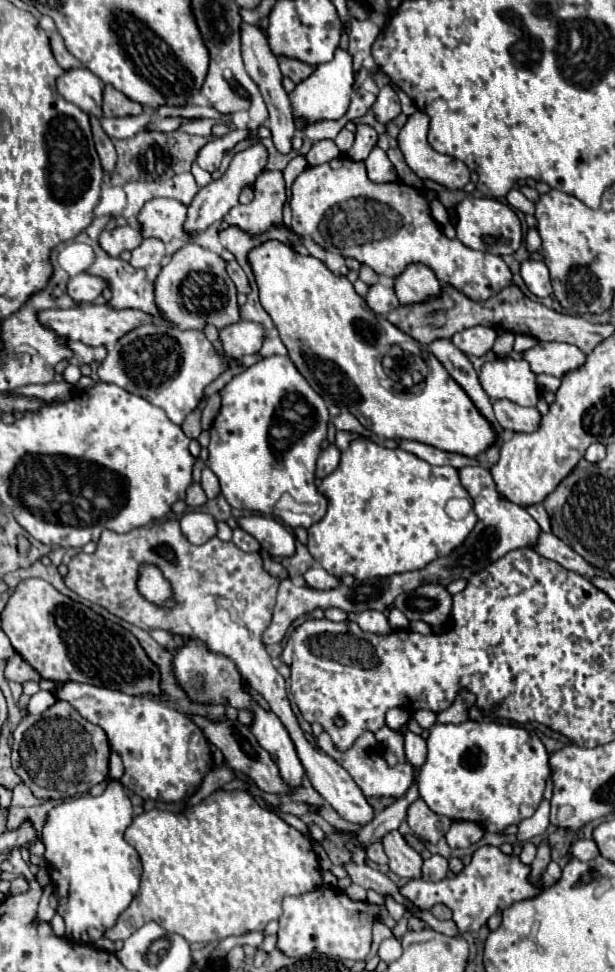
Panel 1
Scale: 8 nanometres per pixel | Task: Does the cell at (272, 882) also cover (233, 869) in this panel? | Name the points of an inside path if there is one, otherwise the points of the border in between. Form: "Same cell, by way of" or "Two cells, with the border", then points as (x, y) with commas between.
Same cell, by way of (253, 874)

